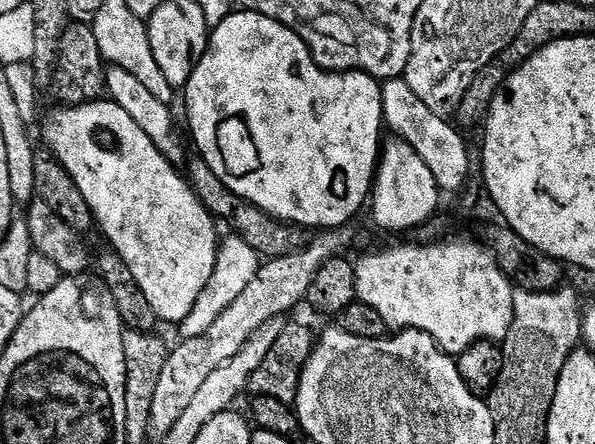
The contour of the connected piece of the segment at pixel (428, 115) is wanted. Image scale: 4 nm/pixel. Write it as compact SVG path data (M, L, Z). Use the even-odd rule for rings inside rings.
M404 77L386 79L382 83L383 118L386 127L398 138L408 142L425 160L425 168L433 172L433 180L437 180L440 191L462 191L467 182L467 172L471 166L471 154L463 143L463 138L450 126L448 119L441 114L434 114L409 88Z

